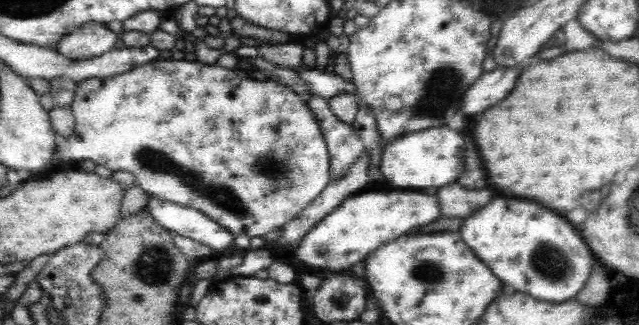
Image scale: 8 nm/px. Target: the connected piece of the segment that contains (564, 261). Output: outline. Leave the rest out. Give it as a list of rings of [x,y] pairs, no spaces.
[[[496,198],[466,218],[459,231],[466,245],[500,282],[535,299],[561,303],[574,300],[594,264],[593,252],[570,223],[534,202]]]

